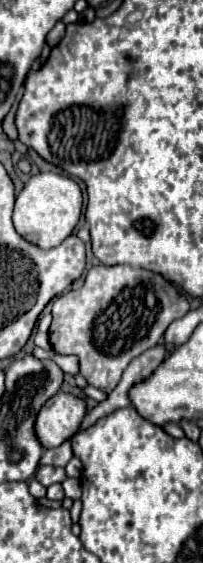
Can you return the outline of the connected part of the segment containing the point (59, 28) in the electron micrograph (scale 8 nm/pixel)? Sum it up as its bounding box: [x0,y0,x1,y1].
[47,20,66,46]

